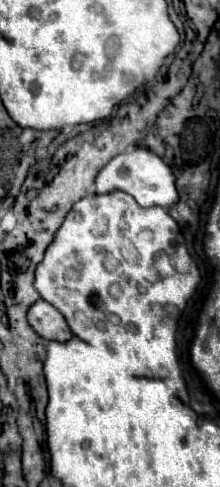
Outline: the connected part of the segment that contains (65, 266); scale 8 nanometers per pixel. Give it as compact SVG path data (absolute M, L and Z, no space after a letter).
M113 191L107 195L93 195L93 197L83 197L81 201L77 201L73 205L73 209L67 213L63 225L57 229L53 243L47 247L45 251L45 259L37 265L35 271L35 289L39 291L39 295L51 303L55 309L59 309L63 313L63 317L67 319L73 335L77 335L79 339L83 339L85 343L91 345L99 345L103 341L115 341L117 347L123 349L133 349L137 351L137 377L151 377L151 379L167 379L173 377L175 373L179 373L179 363L177 363L177 341L175 341L175 333L177 333L177 323L179 323L179 315L177 315L177 303L183 303L183 309L189 301L189 297L195 293L197 283L199 283L199 269L193 263L191 255L187 253L185 247L185 239L179 231L179 225L175 223L175 219L169 215L169 211L165 207L139 207L139 203L123 193L123 191Z

